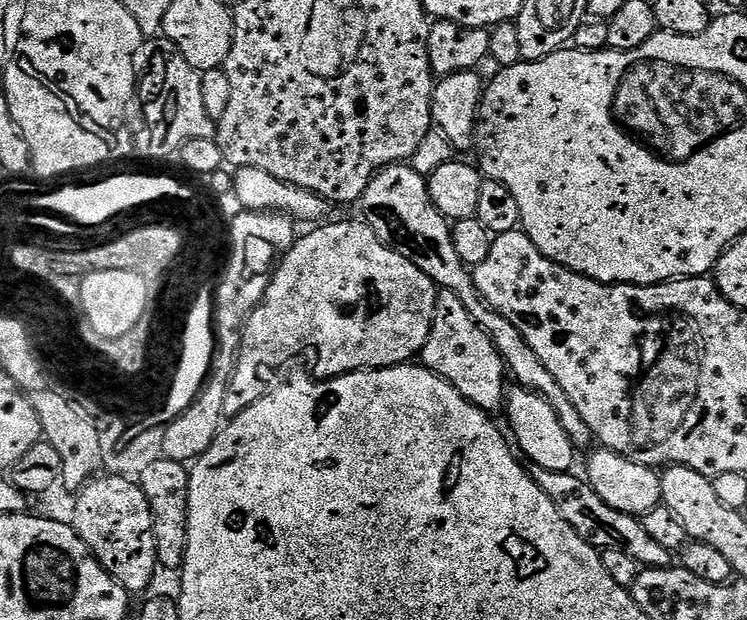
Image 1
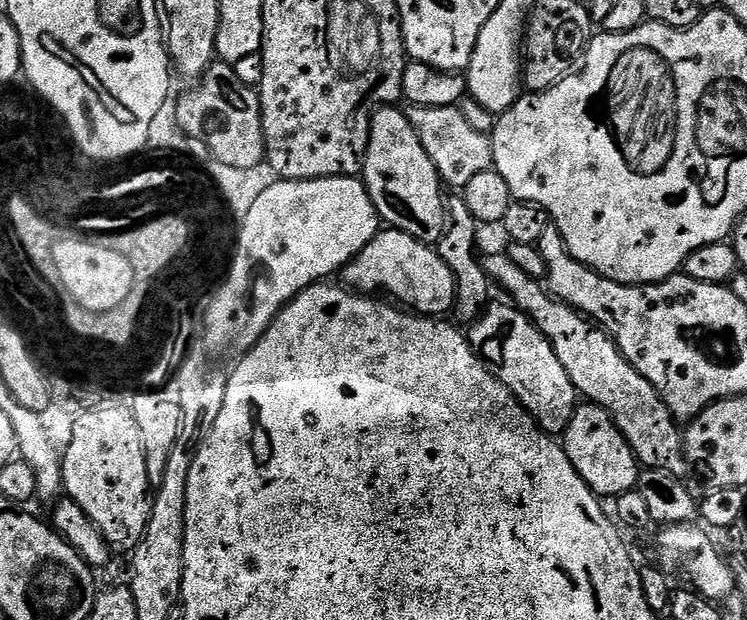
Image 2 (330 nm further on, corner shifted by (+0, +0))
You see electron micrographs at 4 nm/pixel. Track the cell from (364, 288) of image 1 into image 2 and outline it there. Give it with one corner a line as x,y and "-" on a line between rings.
391,226
376,233
374,239
342,269
343,276
343,283
349,289
361,294
376,294
379,288
385,288
401,300
401,305
409,304
404,306
421,316
440,318
456,306
454,274
450,274
450,266
442,262
439,251

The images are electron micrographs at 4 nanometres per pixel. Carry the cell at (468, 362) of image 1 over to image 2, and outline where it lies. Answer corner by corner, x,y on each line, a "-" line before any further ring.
449,195
446,200
447,227
440,235
438,251
442,262
446,262
446,266
450,266
450,274
454,274
454,282
456,283
454,316
457,316
455,319
475,322
480,319
480,313
490,304
490,299
488,300
488,288
490,289
488,273
484,271
481,253
476,253
476,235
482,232
482,228
477,224
474,214
470,214
470,206
466,206
463,195
452,195

